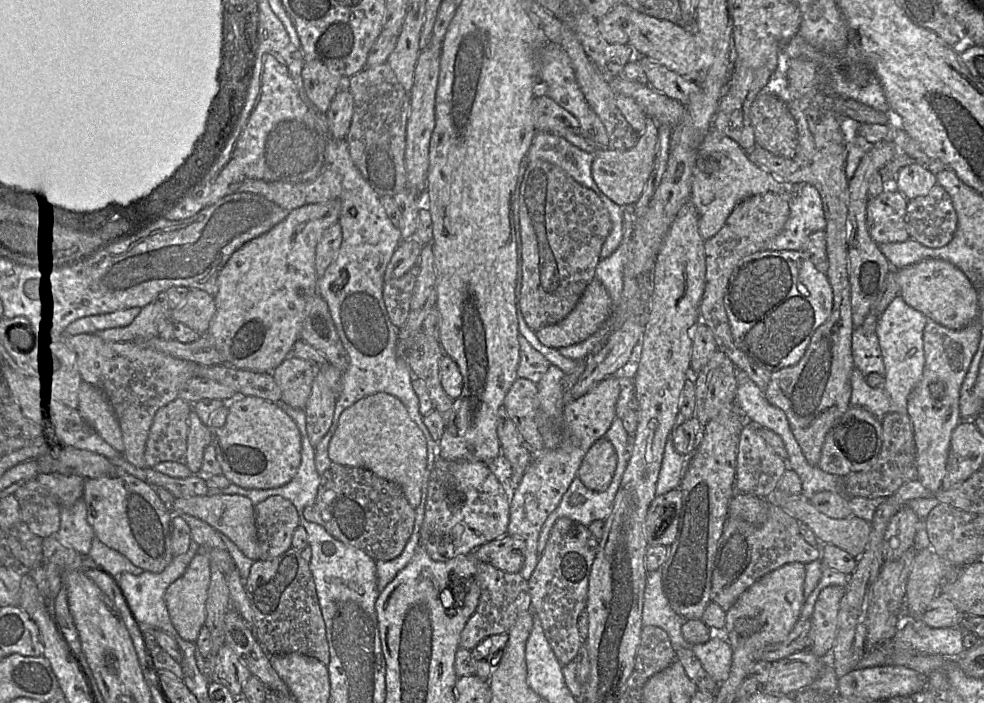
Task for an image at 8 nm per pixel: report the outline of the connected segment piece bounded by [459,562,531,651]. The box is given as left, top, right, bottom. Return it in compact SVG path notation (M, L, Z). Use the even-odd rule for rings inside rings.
M479 562L477 582L481 592L479 603L475 612L466 622L459 641L459 647L471 651L490 636L508 633L517 617L522 612L531 610L528 581L519 572L507 573L488 563Z

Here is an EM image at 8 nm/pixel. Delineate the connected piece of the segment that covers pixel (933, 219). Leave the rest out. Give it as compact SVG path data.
M937 184L929 195L908 201L905 222L910 238L928 248L942 248L952 241L958 219L949 194Z

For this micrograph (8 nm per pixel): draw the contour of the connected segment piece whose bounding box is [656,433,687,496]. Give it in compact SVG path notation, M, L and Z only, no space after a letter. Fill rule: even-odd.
M671 433L664 449L662 465L656 484L656 496L679 488L686 468L687 457L677 452L673 445Z

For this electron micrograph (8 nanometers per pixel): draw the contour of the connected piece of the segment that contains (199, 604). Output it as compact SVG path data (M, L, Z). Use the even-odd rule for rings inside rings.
M207 548L199 550L186 572L168 586L163 596L174 629L182 639L194 643L196 643L199 632L206 621L206 601L211 581L210 560L206 550Z

